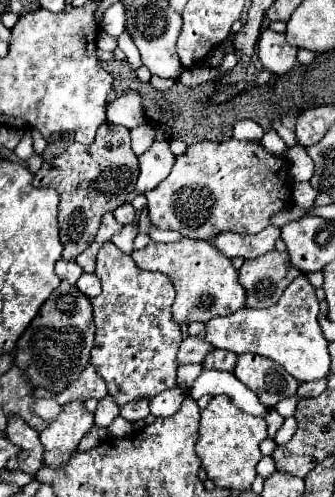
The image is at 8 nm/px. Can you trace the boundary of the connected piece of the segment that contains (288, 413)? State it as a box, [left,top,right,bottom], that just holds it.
[275,395,297,419]

